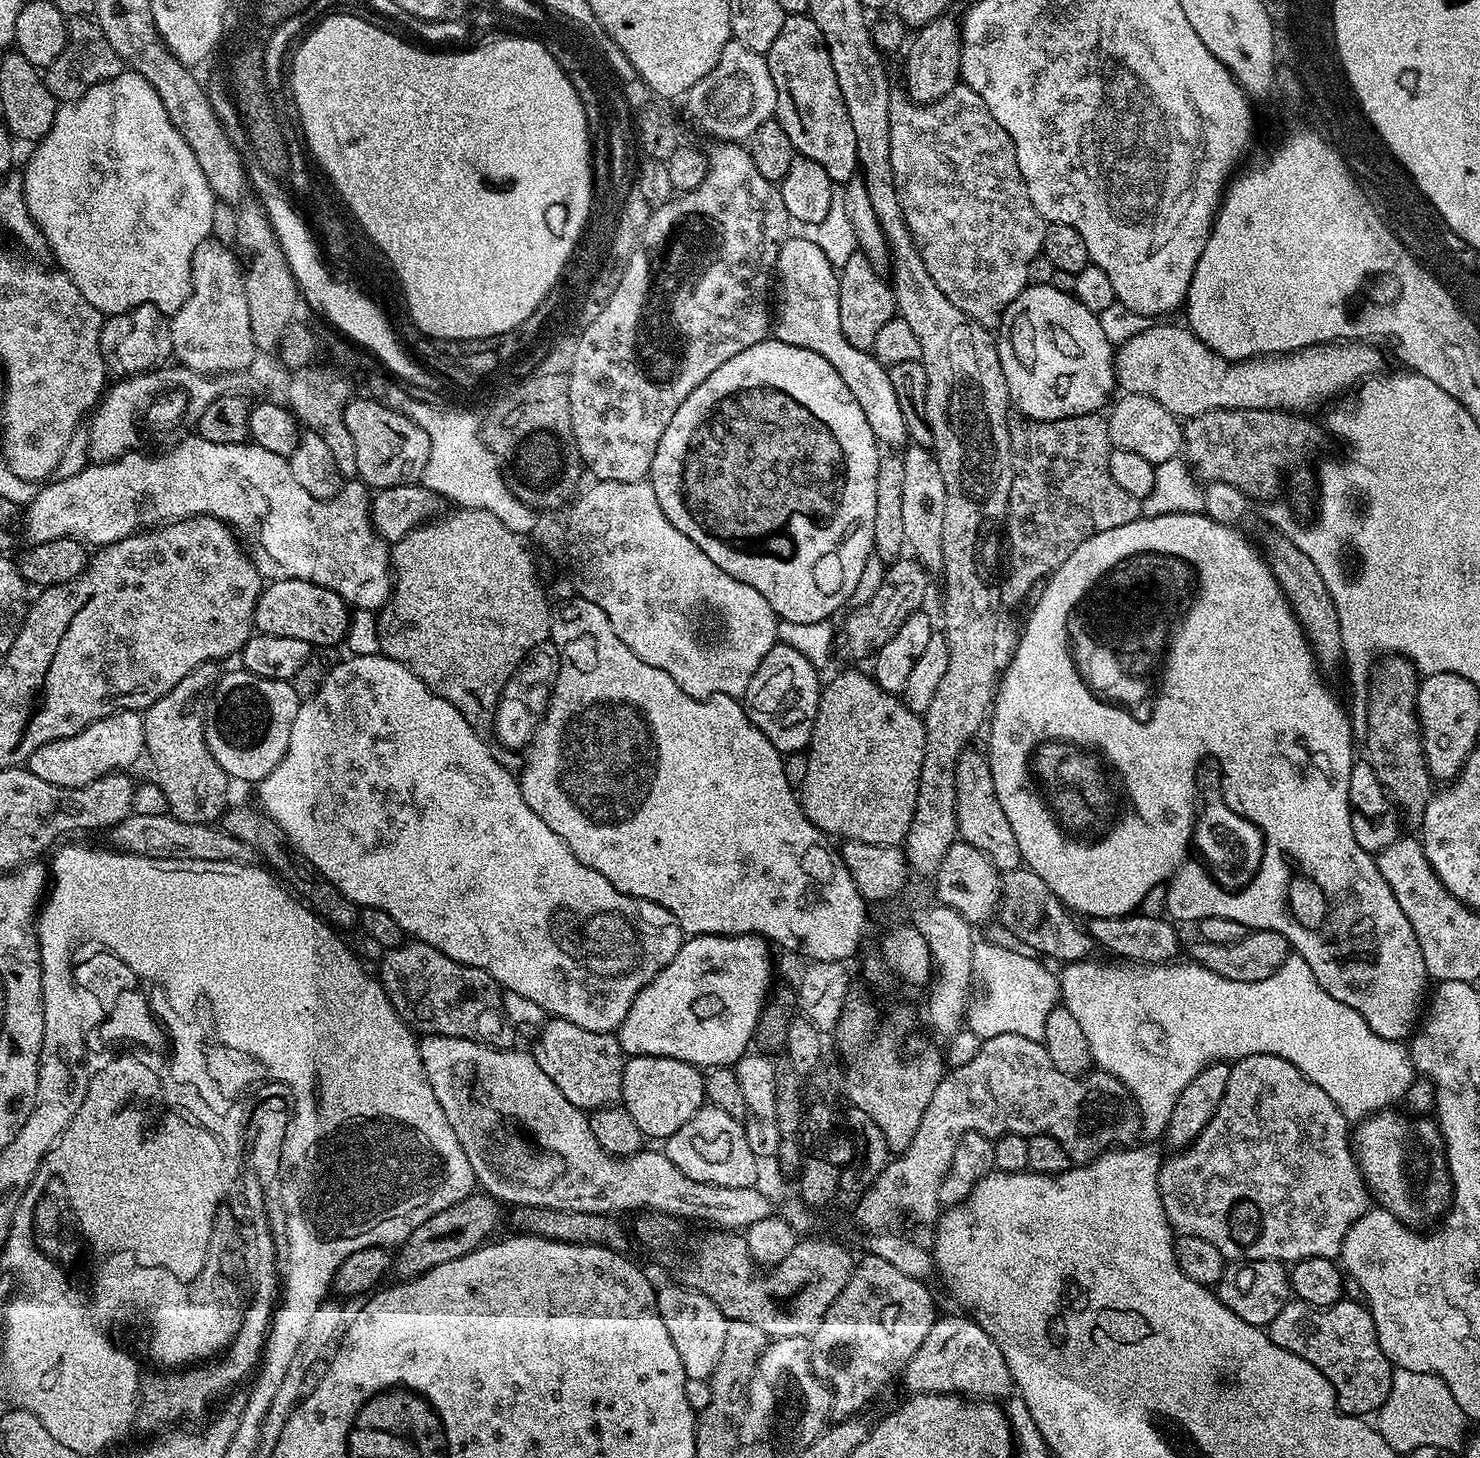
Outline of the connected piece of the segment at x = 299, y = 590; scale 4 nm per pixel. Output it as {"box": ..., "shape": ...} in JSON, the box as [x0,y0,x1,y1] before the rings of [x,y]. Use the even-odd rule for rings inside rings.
{"box":[252,578,350,646],"shape":[[[290,578],[271,581],[261,591],[252,622],[259,634],[274,634],[278,638],[298,638],[313,646],[336,646],[348,632],[348,612],[350,613],[350,605],[338,594],[334,594],[334,590],[326,590],[326,586],[318,586],[314,582]]]}

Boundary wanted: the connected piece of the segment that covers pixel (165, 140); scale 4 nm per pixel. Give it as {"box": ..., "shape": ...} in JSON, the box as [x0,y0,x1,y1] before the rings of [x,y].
{"box":[22,70,218,316],"shape":[[[121,70],[114,78],[90,86],[90,90],[77,100],[61,103],[56,110],[54,126],[50,126],[48,133],[33,148],[36,149],[28,165],[22,169],[26,210],[30,210],[30,218],[34,218],[39,235],[44,235],[53,258],[57,260],[53,261],[72,279],[74,286],[82,290],[86,302],[108,316],[131,312],[143,304],[153,304],[165,314],[177,312],[192,292],[192,255],[198,250],[198,242],[212,236],[214,206],[218,201],[210,190],[210,182],[206,182],[206,174],[202,174],[202,166],[198,166],[198,158],[194,158],[194,150],[190,150],[186,138],[178,134],[174,122],[170,122],[170,114],[166,114],[166,106],[162,106],[162,98],[158,98],[154,86],[150,86],[142,74]]]}

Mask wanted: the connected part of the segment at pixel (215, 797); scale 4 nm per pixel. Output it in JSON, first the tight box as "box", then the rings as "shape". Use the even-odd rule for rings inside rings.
{"box":[143,662,230,825],"shape":[[[213,662],[198,666],[190,670],[190,674],[186,674],[186,678],[182,678],[182,682],[178,682],[178,686],[170,690],[170,694],[158,698],[158,702],[154,702],[143,713],[144,747],[147,759],[152,759],[152,764],[156,767],[154,782],[160,787],[162,794],[166,794],[170,815],[182,822],[215,825],[223,817],[230,804],[228,801],[230,777],[222,770],[222,766],[218,766],[218,762],[214,762],[214,754],[210,754],[204,737],[206,701],[221,675],[222,668],[219,663]]]}

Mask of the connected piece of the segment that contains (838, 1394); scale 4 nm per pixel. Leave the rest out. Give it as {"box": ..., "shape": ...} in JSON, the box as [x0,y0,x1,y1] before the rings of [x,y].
{"box":[810,1254,938,1418],"shape":[[[868,1254],[865,1260],[855,1265],[851,1278],[846,1282],[842,1294],[830,1306],[810,1337],[812,1349],[812,1372],[828,1385],[832,1394],[832,1411],[837,1417],[847,1418],[857,1415],[876,1395],[887,1380],[892,1380],[903,1373],[904,1368],[918,1354],[918,1346],[930,1334],[930,1326],[938,1318],[936,1304],[928,1293],[928,1284],[915,1280],[895,1266],[890,1266],[882,1258]]]}

